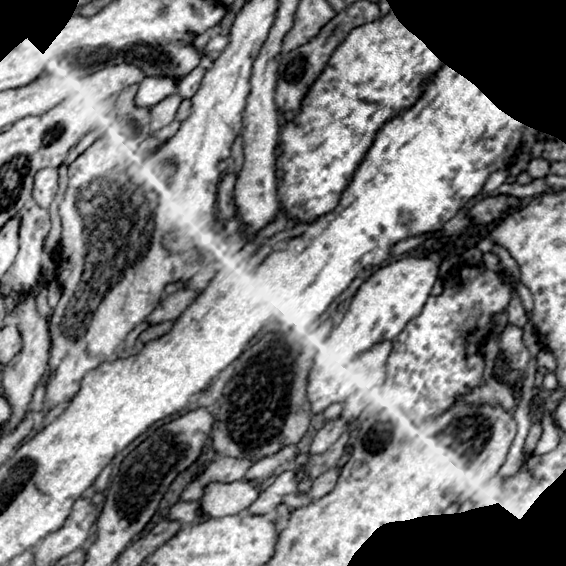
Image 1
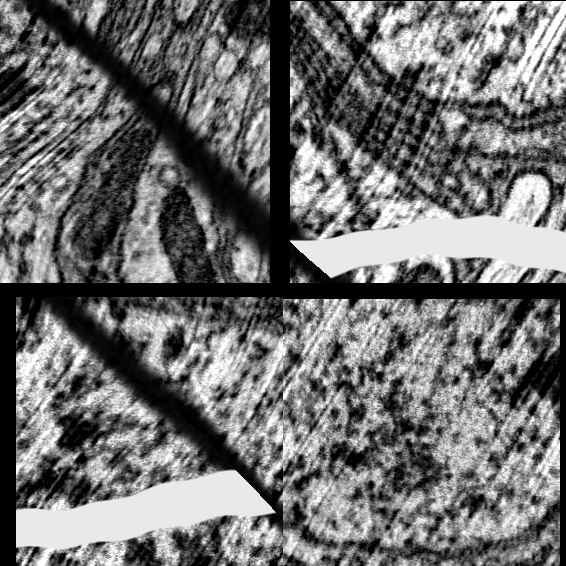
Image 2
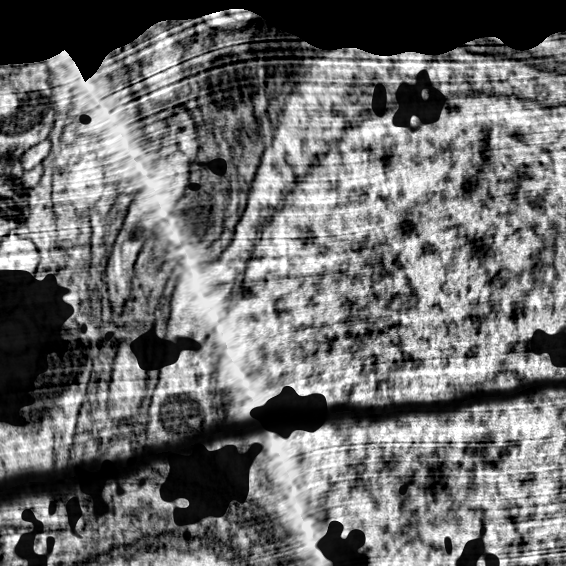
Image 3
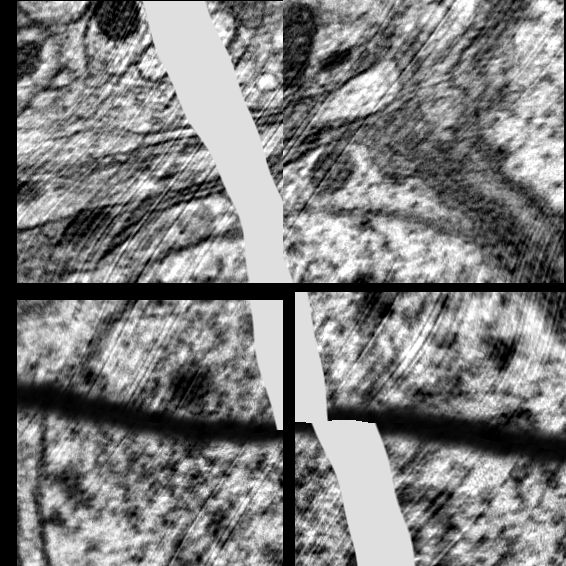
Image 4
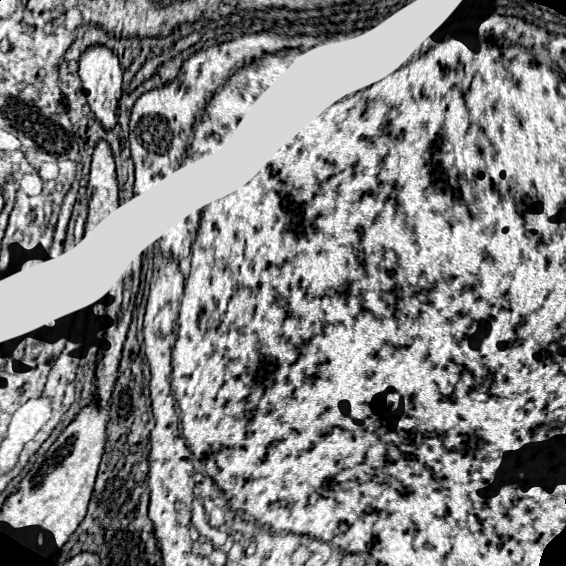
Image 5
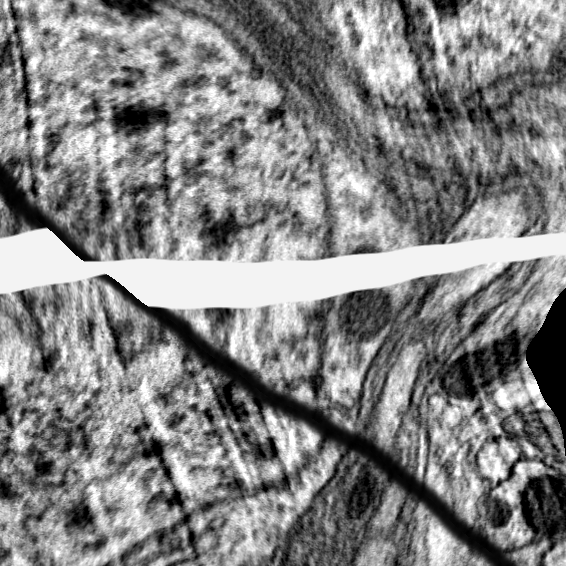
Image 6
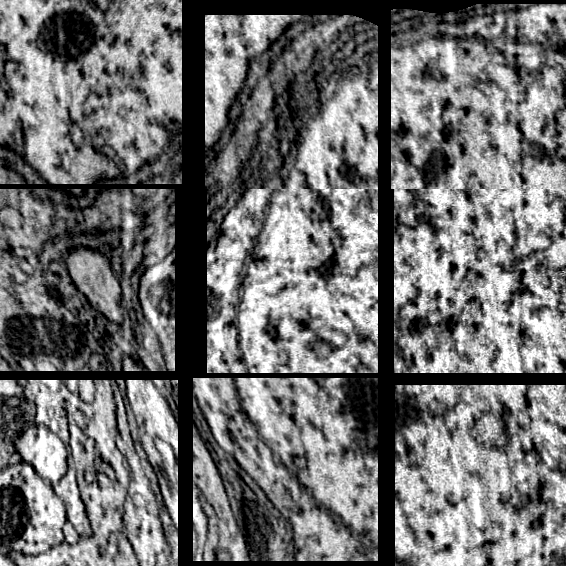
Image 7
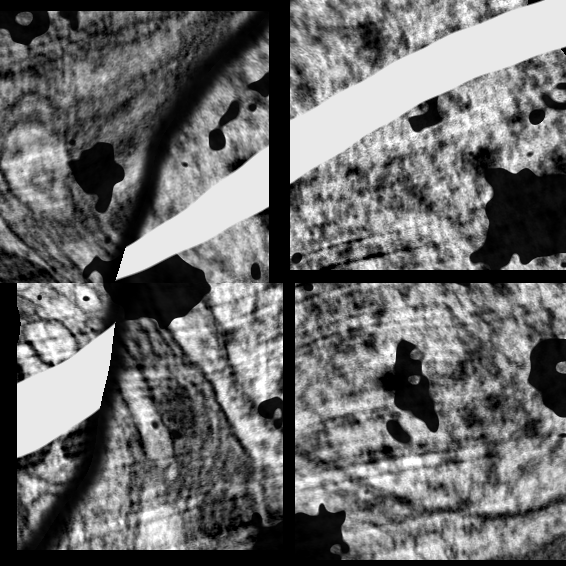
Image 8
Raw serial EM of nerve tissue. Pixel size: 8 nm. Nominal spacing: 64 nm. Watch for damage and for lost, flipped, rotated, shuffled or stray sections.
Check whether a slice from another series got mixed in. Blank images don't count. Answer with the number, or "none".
1

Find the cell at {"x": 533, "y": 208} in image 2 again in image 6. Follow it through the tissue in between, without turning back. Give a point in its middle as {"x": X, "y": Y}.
{"x": 493, "y": 226}

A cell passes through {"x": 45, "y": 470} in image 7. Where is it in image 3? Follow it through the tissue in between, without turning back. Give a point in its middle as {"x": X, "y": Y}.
{"x": 18, "y": 255}

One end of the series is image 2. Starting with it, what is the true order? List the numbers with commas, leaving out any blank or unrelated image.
2, 7, 4, 5, 6, 8, 3

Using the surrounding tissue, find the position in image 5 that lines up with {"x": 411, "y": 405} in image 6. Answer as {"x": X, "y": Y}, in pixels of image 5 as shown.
{"x": 88, "y": 176}

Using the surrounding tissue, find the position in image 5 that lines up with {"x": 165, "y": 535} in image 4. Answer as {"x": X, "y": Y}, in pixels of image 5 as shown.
{"x": 447, "y": 486}

